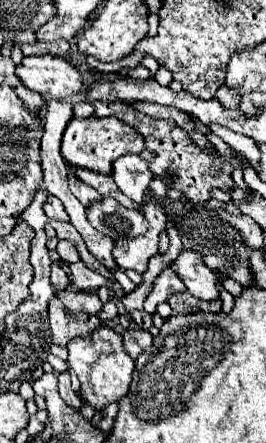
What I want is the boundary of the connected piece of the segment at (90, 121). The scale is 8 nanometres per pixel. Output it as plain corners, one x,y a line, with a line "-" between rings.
116,116
110,118
72,118
62,136
62,158
68,164
90,168
98,174
110,174
110,164
124,154
140,154
144,150
144,136
132,126
120,122

